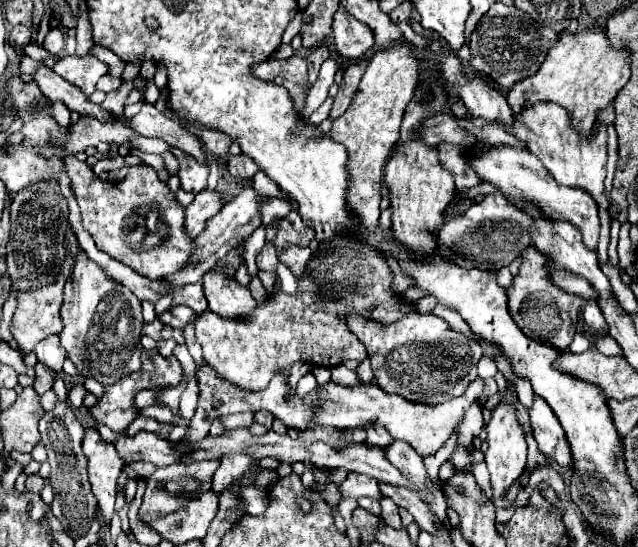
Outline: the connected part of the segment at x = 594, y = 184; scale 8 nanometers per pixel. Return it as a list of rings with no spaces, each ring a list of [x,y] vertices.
[[[536,102],[534,106],[526,106],[520,114],[514,116],[512,124],[506,128],[508,134],[514,134],[522,144],[528,146],[532,154],[536,154],[548,172],[556,178],[556,182],[564,186],[580,186],[588,190],[598,206],[600,206],[600,244],[598,244],[598,260],[604,262],[608,258],[608,242],[610,242],[610,216],[608,216],[608,200],[604,196],[604,178],[606,178],[606,128],[600,124],[598,128],[592,128],[590,134],[584,138],[578,130],[572,126],[570,112],[554,102]]]

